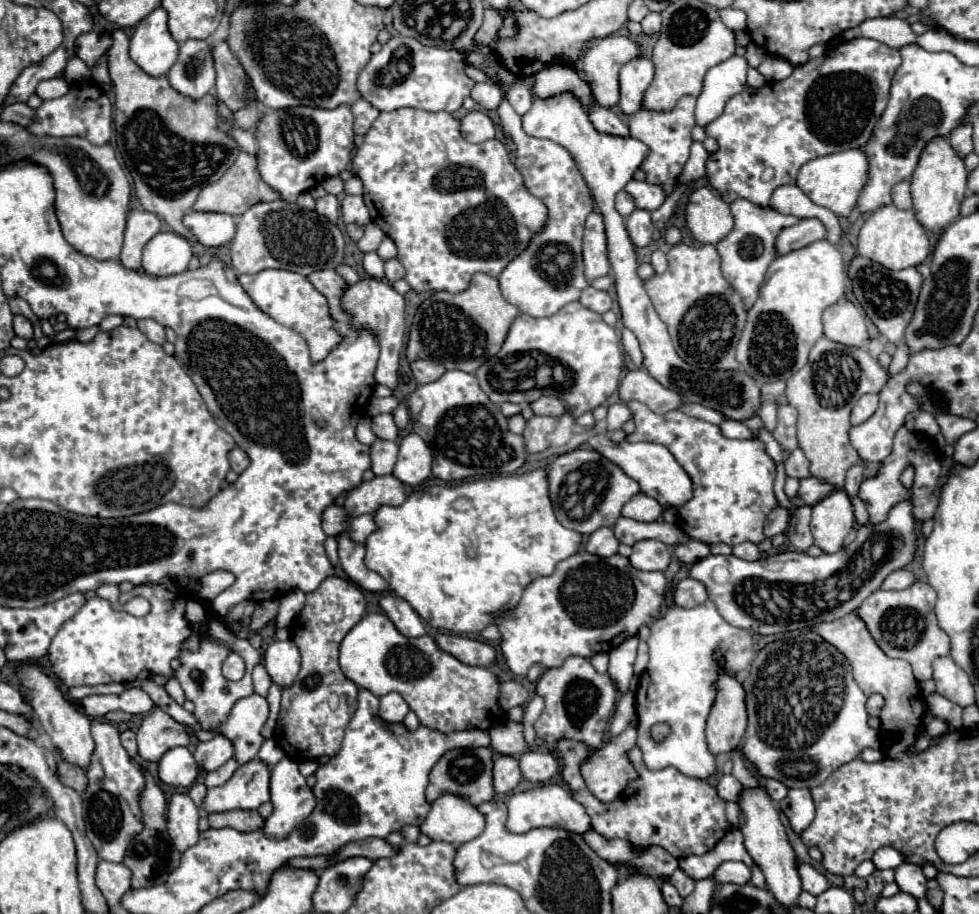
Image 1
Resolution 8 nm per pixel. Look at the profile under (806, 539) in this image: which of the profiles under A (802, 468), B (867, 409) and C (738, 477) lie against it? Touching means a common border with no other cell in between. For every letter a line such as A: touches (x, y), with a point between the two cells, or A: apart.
A: apart
B: apart
C: apart

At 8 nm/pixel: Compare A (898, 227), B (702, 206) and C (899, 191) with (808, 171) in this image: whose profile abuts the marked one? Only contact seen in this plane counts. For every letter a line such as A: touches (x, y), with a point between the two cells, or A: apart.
A: apart
B: apart
C: apart

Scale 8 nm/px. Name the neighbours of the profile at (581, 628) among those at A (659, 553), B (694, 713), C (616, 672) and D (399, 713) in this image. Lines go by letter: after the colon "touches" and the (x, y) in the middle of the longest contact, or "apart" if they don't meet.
A: touches (643, 570)
B: touches (657, 619)
C: touches (622, 642)
D: apart

